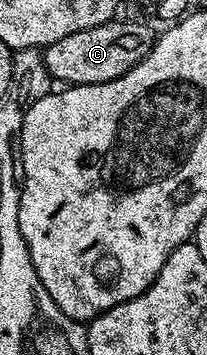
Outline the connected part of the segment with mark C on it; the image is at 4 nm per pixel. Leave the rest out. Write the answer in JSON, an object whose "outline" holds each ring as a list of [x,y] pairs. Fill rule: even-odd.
{"outline":[[[116,18],[105,22],[101,26],[93,26],[89,30],[77,30],[77,34],[68,34],[66,38],[61,38],[58,42],[46,45],[42,49],[43,61],[49,70],[52,81],[63,86],[113,82],[119,76],[125,75],[133,66],[137,66],[137,62],[144,60],[151,47],[155,45],[156,39],[157,32],[154,32],[149,25],[142,24],[139,20]]]}

